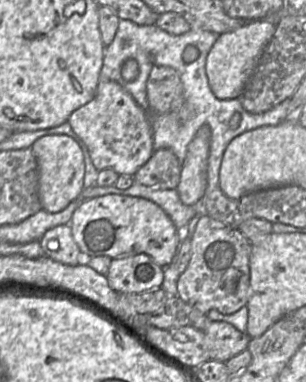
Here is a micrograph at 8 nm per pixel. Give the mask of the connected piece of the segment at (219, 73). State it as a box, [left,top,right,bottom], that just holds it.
[206,20,276,100]

